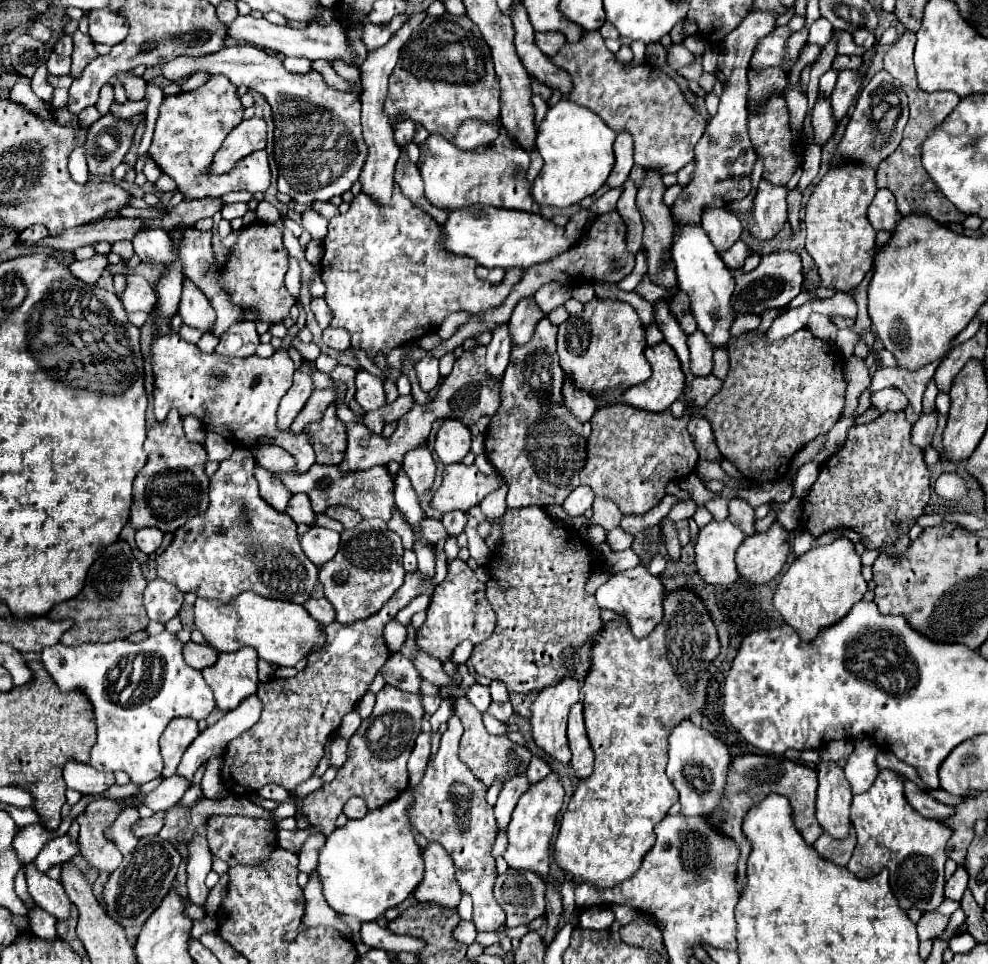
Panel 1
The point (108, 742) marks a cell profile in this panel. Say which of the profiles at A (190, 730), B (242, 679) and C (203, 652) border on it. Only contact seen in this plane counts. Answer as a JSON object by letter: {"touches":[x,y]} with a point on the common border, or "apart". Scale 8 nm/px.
{"A":{"touches":[162,733]},"B":{"touches":[209,687]},"C":{"touches":[187,662]}}

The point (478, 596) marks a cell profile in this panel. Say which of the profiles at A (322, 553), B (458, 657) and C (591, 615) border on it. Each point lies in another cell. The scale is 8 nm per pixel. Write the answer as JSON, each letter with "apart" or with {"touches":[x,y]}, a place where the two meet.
{"A":"apart","B":{"touches":[458,644]},"C":{"touches":[494,614]}}

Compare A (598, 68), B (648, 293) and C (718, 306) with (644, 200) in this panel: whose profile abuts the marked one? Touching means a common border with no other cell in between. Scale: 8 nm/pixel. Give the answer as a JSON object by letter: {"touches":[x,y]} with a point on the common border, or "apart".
{"A":{"touches":[656,170]},"B":{"touches":[658,284]},"C":{"touches":[670,255]}}

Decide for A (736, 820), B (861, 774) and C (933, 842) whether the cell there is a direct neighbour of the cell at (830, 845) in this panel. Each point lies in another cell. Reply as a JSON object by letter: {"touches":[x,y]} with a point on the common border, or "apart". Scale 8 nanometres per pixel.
{"A":{"touches":[816,839]},"B":"apart","C":{"touches":[853,848]}}

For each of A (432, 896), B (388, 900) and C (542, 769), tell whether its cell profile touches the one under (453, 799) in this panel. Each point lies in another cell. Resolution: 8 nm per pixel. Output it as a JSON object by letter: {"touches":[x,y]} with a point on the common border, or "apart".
{"A":{"touches":[452,860]},"B":{"touches":[409,808]},"C":"apart"}

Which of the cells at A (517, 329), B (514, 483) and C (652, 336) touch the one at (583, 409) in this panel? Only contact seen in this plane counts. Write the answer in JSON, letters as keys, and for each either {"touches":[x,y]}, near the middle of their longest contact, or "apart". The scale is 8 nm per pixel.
{"A":"apart","B":{"touches":[566,407]},"C":"apart"}

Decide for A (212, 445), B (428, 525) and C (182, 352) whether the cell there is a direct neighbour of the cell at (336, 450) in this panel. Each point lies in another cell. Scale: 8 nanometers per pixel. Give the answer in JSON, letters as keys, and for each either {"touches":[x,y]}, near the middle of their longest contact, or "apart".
{"A":"apart","B":"apart","C":{"touches":[312,445]}}

